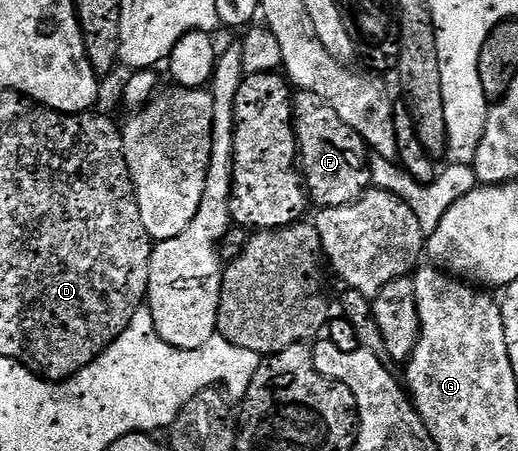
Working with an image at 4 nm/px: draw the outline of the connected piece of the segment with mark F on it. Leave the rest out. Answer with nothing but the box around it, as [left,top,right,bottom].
[293,91,372,208]

